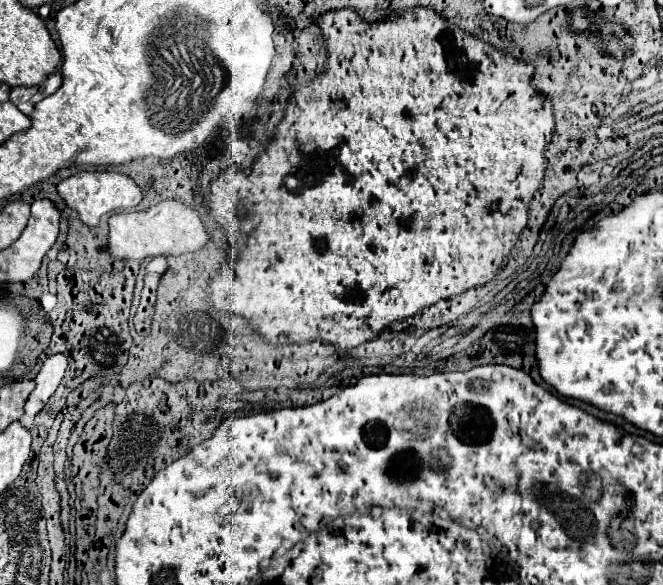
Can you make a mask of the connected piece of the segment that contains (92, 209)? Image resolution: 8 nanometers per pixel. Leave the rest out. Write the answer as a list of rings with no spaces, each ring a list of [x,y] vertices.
[[[80,171],[68,179],[62,179],[58,183],[58,195],[64,199],[64,203],[74,209],[78,213],[78,219],[88,225],[88,227],[96,227],[100,217],[116,211],[116,209],[132,209],[140,203],[142,193],[140,187],[126,175],[120,173],[96,173],[96,171]]]

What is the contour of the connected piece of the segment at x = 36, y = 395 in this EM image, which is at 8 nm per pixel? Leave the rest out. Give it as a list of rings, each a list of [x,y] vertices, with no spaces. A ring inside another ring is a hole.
[[[50,355],[44,363],[42,363],[42,369],[38,371],[36,375],[36,389],[32,391],[32,395],[28,397],[26,405],[24,405],[24,411],[28,417],[36,417],[42,407],[48,403],[48,399],[54,395],[56,387],[60,385],[62,377],[64,377],[64,371],[66,371],[66,355]]]

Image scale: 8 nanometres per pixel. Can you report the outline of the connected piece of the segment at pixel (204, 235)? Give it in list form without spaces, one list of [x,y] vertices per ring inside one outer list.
[[[162,201],[146,211],[120,213],[108,219],[108,253],[122,261],[144,261],[146,257],[168,257],[198,251],[210,239],[200,215],[180,201]]]

